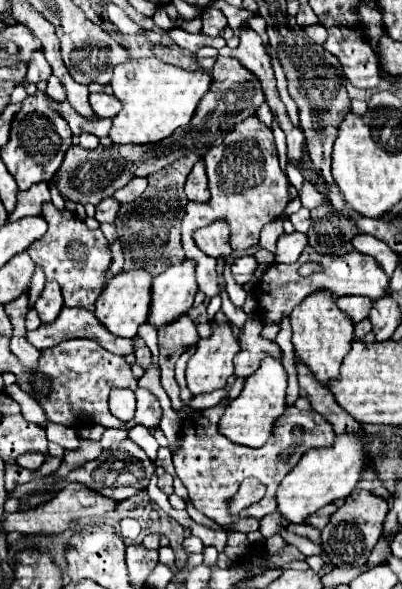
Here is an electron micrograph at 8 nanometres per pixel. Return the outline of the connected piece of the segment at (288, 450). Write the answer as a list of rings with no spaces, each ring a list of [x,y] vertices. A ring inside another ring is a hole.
[[[226,397],[214,407],[188,413],[188,417],[184,419],[184,425],[182,425],[180,445],[172,457],[176,475],[188,489],[190,503],[200,513],[204,513],[206,517],[210,517],[212,521],[216,521],[220,525],[232,525],[244,517],[262,519],[264,515],[272,513],[274,505],[276,505],[276,501],[274,501],[276,489],[278,489],[282,477],[288,473],[288,469],[292,469],[292,465],[296,465],[296,461],[300,461],[304,451],[314,449],[314,447],[332,445],[332,437],[334,437],[332,425],[328,425],[328,421],[320,413],[286,407],[286,411],[276,419],[274,429],[262,447],[254,449],[254,447],[246,447],[246,445],[236,445],[236,443],[228,441],[228,437],[220,435],[220,431],[218,431],[218,409],[226,409],[228,403],[230,403],[230,399]],[[246,477],[258,479],[266,487],[266,495],[258,503],[244,509],[242,513],[228,515],[226,501],[236,493],[238,485]]]

